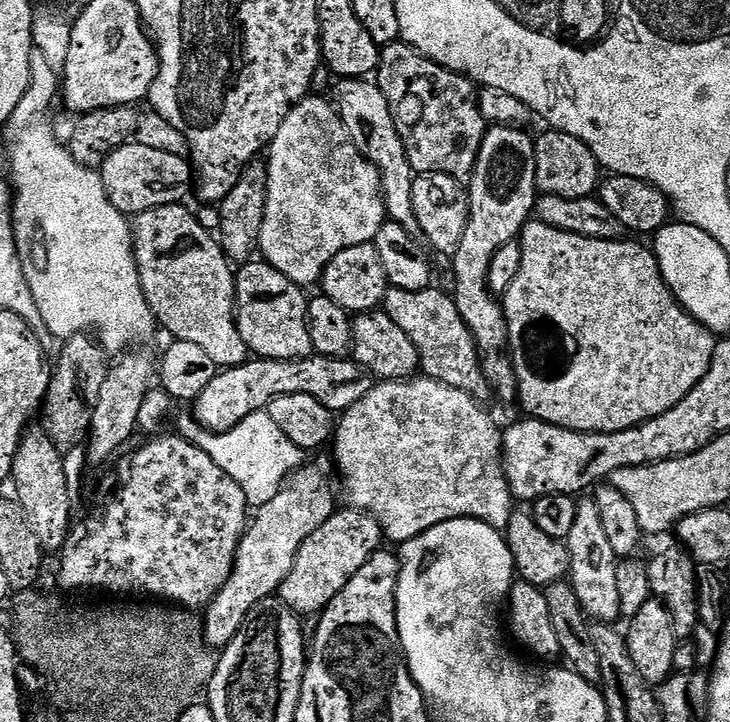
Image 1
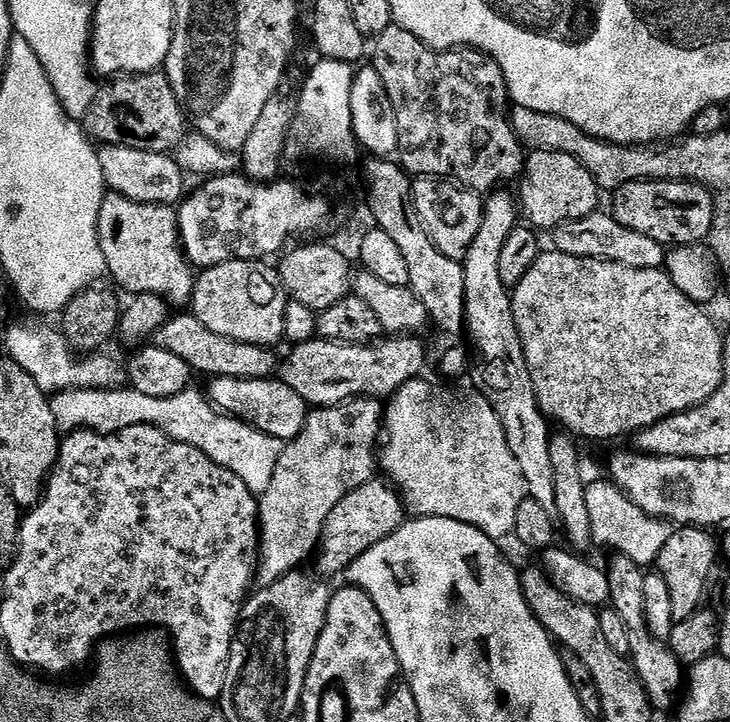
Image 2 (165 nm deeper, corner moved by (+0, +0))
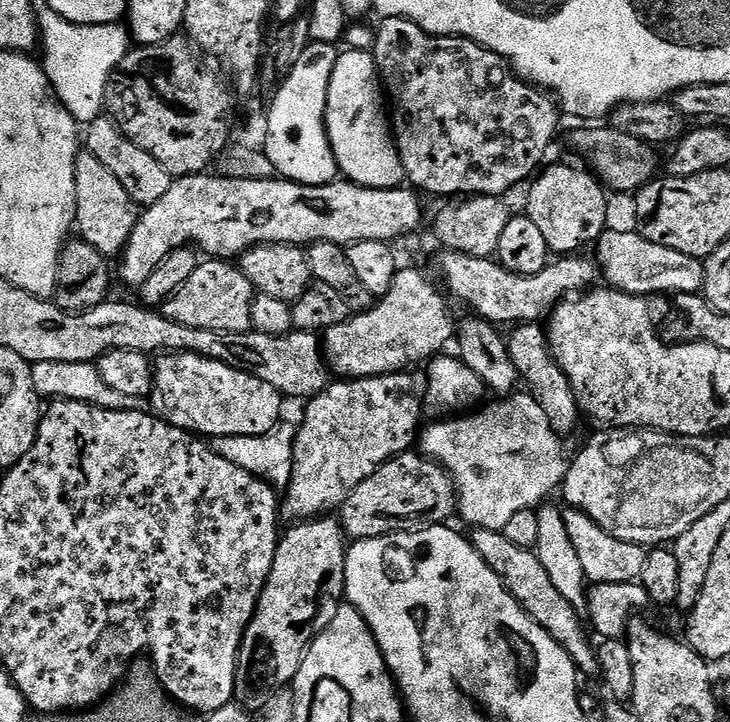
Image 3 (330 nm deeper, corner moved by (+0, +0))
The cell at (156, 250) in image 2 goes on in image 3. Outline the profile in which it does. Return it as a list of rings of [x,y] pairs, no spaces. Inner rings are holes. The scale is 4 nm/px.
[[[81,151],[74,166],[76,183],[76,223],[79,239],[109,258],[119,257],[134,234],[134,226],[140,221],[141,205],[126,194],[126,186],[94,154]]]

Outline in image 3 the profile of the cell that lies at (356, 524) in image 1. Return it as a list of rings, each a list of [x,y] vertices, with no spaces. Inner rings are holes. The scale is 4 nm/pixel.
[[[409,450],[386,461],[358,490],[350,493],[338,509],[338,519],[345,537],[355,542],[443,525],[451,521],[448,519],[457,508],[456,486],[446,469],[419,451]]]

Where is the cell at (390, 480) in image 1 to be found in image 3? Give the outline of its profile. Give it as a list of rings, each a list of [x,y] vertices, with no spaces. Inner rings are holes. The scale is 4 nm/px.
[[[524,394],[521,400],[516,399],[500,398],[492,402],[496,404],[485,403],[471,414],[460,414],[455,418],[429,423],[429,428],[427,425],[418,436],[418,444],[423,455],[435,460],[451,476],[456,486],[458,516],[466,523],[472,524],[473,529],[501,531],[506,522],[514,518],[514,514],[543,505],[547,501],[544,499],[555,488],[557,491],[563,485],[568,473],[569,453],[564,453],[564,444],[560,441],[563,439],[550,426],[542,406],[538,406],[531,394]]]

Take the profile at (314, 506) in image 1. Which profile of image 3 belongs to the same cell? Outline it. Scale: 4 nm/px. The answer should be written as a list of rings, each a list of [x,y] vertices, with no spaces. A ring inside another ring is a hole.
[[[405,370],[374,378],[332,382],[307,401],[304,421],[299,422],[293,442],[292,480],[282,496],[282,516],[285,521],[315,520],[331,513],[328,512],[331,508],[332,511],[339,509],[350,493],[358,490],[358,486],[362,486],[362,482],[374,474],[374,470],[409,451],[417,443],[422,428],[420,420],[425,381],[410,373]]]

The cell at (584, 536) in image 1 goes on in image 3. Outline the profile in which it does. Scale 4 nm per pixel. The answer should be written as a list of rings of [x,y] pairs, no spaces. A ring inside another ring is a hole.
[[[525,322],[511,329],[512,333],[507,333],[508,353],[510,362],[514,362],[517,377],[522,381],[527,391],[542,406],[546,418],[550,422],[552,429],[558,434],[572,432],[576,428],[576,419],[581,419],[582,413],[580,405],[576,403],[576,395],[572,389],[572,383],[558,366],[558,362],[552,353],[552,347],[548,345],[547,331],[539,323]]]

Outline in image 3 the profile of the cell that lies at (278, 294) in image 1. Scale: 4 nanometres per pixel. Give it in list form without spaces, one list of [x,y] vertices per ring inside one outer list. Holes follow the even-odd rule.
[[[208,258],[200,262],[185,284],[164,301],[162,311],[166,318],[198,330],[247,332],[252,326],[250,310],[253,299],[252,283],[235,263]]]

